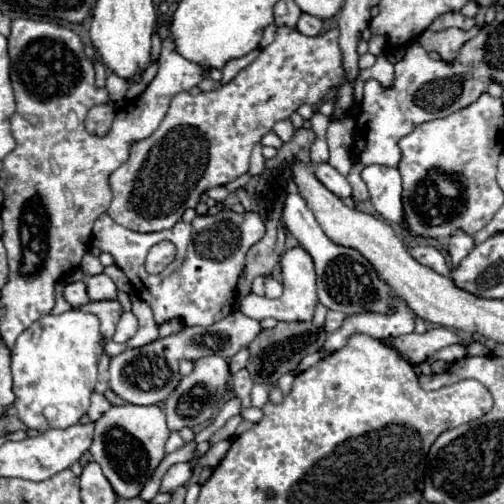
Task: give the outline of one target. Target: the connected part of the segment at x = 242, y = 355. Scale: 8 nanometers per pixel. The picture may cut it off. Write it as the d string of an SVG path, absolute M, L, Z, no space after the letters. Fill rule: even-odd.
M248 348L240 350L240 352L230 360L230 374L236 374L238 370L242 370L242 368L246 366L246 362L248 362Z

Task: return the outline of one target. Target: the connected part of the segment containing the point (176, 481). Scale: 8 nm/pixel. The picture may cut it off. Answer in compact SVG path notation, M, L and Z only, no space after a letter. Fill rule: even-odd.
M190 462L174 464L174 466L164 474L162 484L160 484L160 492L174 494L174 490L176 490L178 486L184 486L190 478L192 478L192 464L190 464Z

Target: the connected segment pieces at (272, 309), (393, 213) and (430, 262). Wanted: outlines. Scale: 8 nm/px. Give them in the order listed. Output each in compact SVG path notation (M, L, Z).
M292 248L288 250L282 260L282 284L284 284L284 294L276 300L268 300L268 298L260 298L260 302L244 302L244 298L240 300L240 312L250 316L250 318L276 318L282 322L310 322L314 316L314 308L318 304L318 294L316 294L316 274L314 274L314 264L312 258L308 256L308 252L304 248Z
M368 166L362 170L362 178L368 184L376 212L388 222L404 224L400 172L388 166Z
M416 246L416 248L410 248L410 254L422 266L428 266L428 268L432 268L434 272L438 272L442 276L448 276L450 274L450 268L446 264L446 258L436 248L432 248L432 246Z

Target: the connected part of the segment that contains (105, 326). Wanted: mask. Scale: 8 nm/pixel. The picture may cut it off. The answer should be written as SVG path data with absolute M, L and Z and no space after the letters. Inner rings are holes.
M104 300L104 302L90 302L86 306L82 306L80 310L96 314L100 320L100 332L104 338L110 338L116 330L116 322L120 320L122 314L122 306L116 300Z

